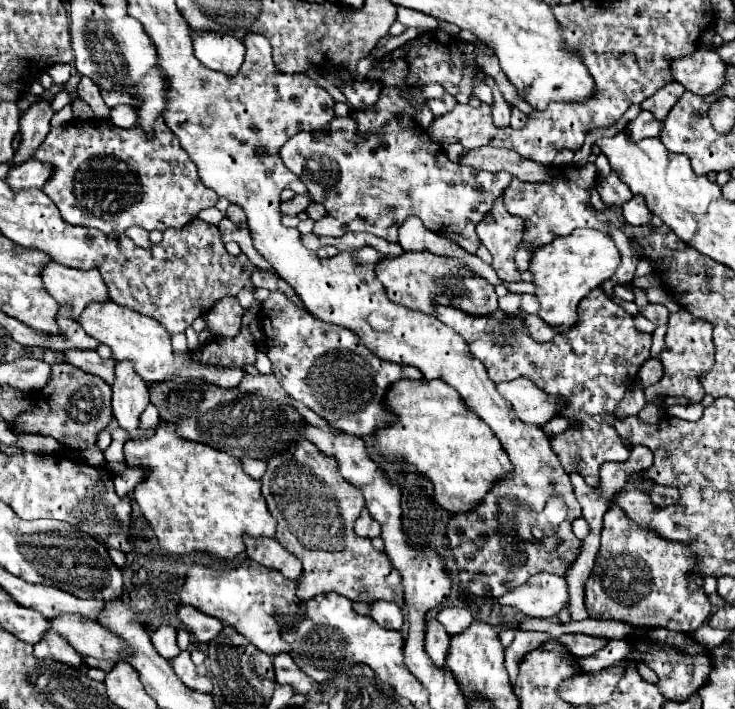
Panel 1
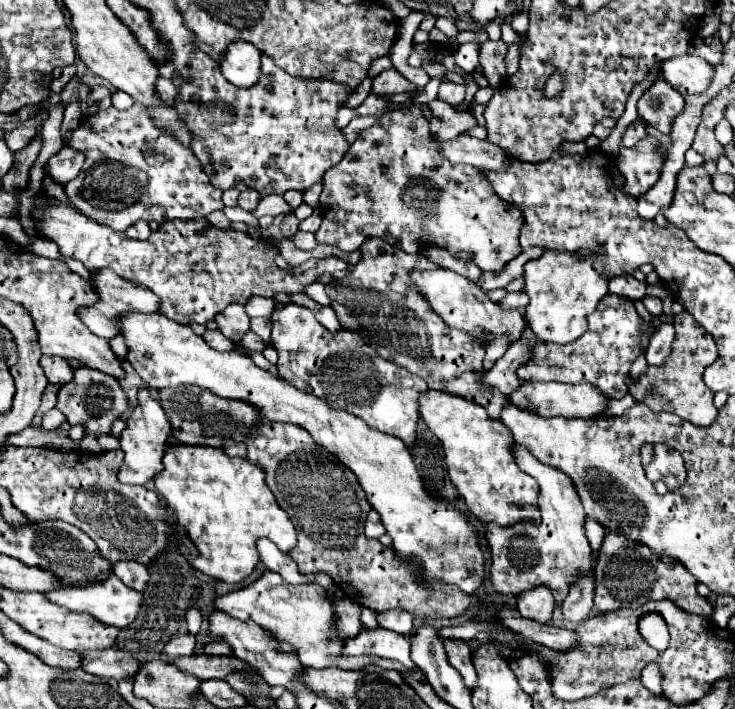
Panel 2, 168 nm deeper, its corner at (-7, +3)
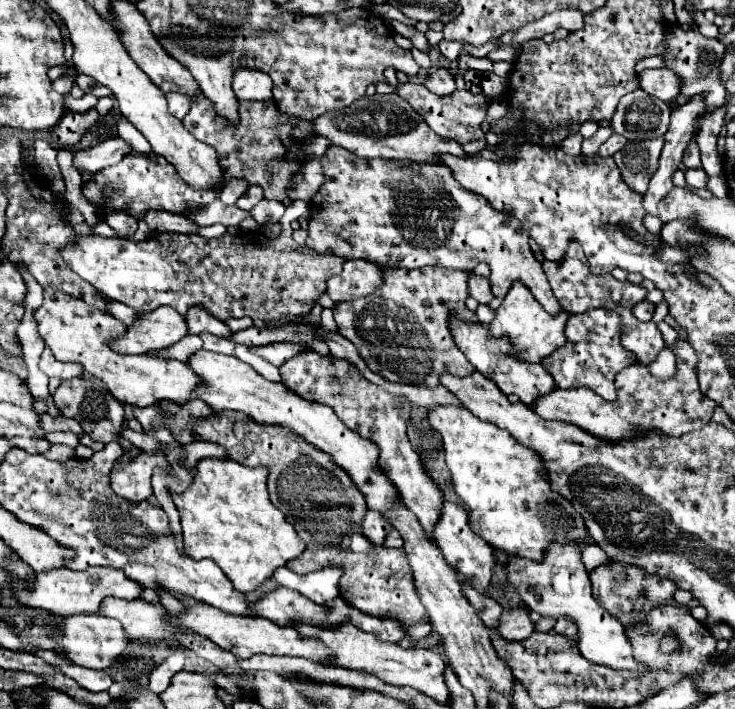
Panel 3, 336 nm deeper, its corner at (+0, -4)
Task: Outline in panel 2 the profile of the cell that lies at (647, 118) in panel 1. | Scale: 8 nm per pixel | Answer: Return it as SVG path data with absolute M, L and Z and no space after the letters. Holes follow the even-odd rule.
M636 121L636 123L628 125L628 129L624 131L624 135L622 135L622 145L624 145L624 147L634 147L634 145L640 141L640 137L644 137L644 135L646 135L644 123Z

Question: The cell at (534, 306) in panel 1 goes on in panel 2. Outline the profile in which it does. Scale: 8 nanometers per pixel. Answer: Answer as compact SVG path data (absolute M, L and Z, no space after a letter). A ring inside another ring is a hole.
M516 291L516 293L506 293L506 297L498 303L502 307L516 307L516 309L524 309L528 305L528 295L524 291Z

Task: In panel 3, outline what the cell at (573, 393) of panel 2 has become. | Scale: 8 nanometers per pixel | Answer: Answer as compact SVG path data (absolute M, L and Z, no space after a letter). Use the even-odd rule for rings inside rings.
M677 338L675 344L667 344L667 346L677 354L677 374L673 378L667 378L665 382L653 378L647 366L635 362L617 374L615 402L603 400L601 396L593 394L593 390L589 388L571 388L571 390L557 388L545 396L539 396L531 408L535 410L535 414L539 414L545 420L569 422L611 442L633 436L637 428L639 430L653 428L665 436L681 436L691 430L701 430L711 420L715 402L711 398L705 398L705 394L701 394L699 390L697 354L691 342L683 338Z

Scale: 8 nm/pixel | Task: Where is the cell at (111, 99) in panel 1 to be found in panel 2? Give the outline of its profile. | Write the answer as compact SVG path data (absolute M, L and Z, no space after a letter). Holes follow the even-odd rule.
M160 77L156 81L156 91L158 91L160 97L166 99L166 103L174 103L176 97L178 97L178 89L170 83L170 79L164 79L164 77Z

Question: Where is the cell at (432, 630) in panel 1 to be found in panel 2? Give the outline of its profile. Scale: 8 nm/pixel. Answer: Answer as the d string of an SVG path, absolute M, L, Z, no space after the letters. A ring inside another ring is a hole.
M446 641L444 643L446 647L446 655L448 655L448 661L450 665L462 675L464 679L464 685L474 691L476 685L478 685L478 679L476 679L476 671L474 671L474 665L472 665L472 649L468 643L464 641Z

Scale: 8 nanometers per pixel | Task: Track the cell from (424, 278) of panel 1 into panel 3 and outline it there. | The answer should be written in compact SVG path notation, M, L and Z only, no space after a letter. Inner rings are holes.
M453 318L453 340L463 350L467 360L483 376L491 378L503 394L517 394L521 398L521 402L527 406L531 406L539 394L547 394L555 388L553 378L549 376L549 372L541 364L521 362L521 358L517 358L513 354L515 352L513 342L509 342L509 338L493 338L485 324L473 322L473 326L465 326L465 322L457 322L457 318Z

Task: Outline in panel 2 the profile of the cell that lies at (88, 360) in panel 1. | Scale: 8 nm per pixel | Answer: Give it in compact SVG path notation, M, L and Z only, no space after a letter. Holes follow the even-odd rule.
M124 361L124 369L128 371L128 375L124 377L124 381L120 381L120 385L124 387L124 391L126 391L126 395L130 397L130 403L132 403L132 405L138 405L138 391L140 391L140 389L146 389L146 391L152 395L152 399L160 401L158 389L152 389L148 383L144 383L144 381L140 379L140 375L136 373L136 369L130 367L128 361Z

